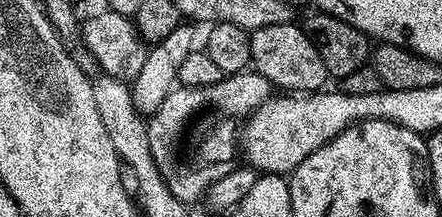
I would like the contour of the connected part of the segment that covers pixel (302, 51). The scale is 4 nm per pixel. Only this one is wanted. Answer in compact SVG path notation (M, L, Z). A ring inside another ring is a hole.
M297 24L273 25L260 27L250 33L250 60L253 68L264 75L271 86L282 91L297 91L309 95L321 90L328 74L324 67L324 59L320 59L320 51L308 39L308 35Z

